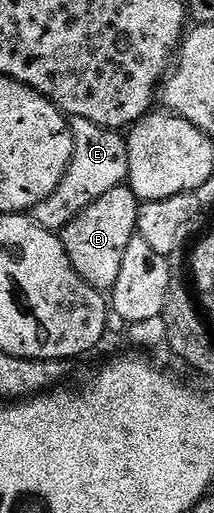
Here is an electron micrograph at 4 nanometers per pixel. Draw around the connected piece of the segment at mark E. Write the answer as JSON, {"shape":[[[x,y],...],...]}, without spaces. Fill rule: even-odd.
{"shape":[[[72,117],[69,122],[74,138],[74,154],[60,186],[31,211],[31,217],[43,229],[62,231],[81,209],[103,197],[114,182],[126,181],[128,176],[128,148],[126,139],[116,131],[97,126],[87,118]]]}

